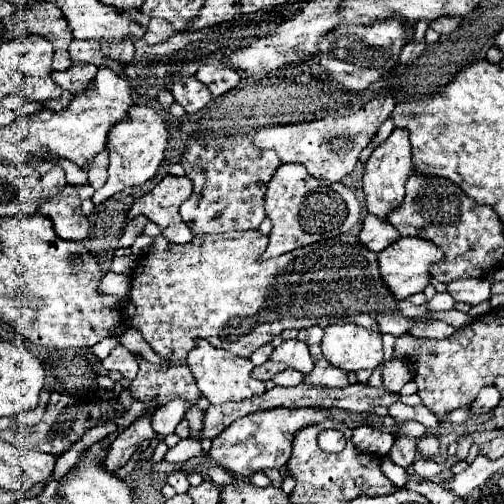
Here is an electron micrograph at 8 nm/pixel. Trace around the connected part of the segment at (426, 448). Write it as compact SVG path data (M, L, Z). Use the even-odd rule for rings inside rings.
M425 435L417 441L417 453L425 459L435 459L441 451L441 437L439 435Z

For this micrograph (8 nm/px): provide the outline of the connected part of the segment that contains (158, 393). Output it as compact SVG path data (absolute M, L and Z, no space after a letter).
M139 357L139 373L131 381L131 393L139 401L157 397L159 403L167 403L179 395L193 403L201 395L189 367L155 365L143 357Z

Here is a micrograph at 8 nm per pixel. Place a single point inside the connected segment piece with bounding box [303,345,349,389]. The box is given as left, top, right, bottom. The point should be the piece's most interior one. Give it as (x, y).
(325, 376)

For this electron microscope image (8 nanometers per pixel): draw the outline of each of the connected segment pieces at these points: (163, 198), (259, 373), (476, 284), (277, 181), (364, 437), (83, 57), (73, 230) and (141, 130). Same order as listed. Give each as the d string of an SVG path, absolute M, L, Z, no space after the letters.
M167 175L163 181L147 195L139 197L129 209L129 219L145 215L159 225L161 233L171 243L187 243L193 239L193 231L185 225L179 215L179 205L187 201L193 193L193 185L187 177Z
M267 361L267 363L259 365L259 367L255 367L255 369L251 371L251 375L253 375L255 379L259 379L259 381L269 381L269 379L273 379L277 373L281 373L281 371L285 371L285 369L287 369L287 367L283 367L281 363Z
M459 279L447 285L447 291L455 297L455 301L469 303L471 307L485 303L491 299L491 285L487 279Z
M297 163L281 165L269 181L265 193L265 211L273 221L273 229L269 233L271 243L263 253L265 259L279 257L297 247L305 247L309 243L317 243L321 239L331 239L341 233L347 233L359 219L361 203L355 193L341 181L319 181Z
M359 425L353 431L353 443L355 447L359 447L361 451L367 453L377 453L377 455L387 455L391 445L395 443L395 439L389 433L377 431L375 427L367 427L367 425Z
M73 39L73 43L69 45L69 53L71 53L71 59L75 63L93 63L93 65L111 67L113 71L123 71L123 65L119 65L117 61L111 61L111 57L101 55L99 41L77 41L77 39Z
M65 185L55 197L47 199L39 213L53 221L55 233L61 239L69 241L83 241L89 233L89 221L81 213L81 199L73 185Z
M133 105L129 111L129 119L117 123L109 137L107 137L107 149L109 149L109 177L107 183L95 191L93 203L99 205L101 201L109 199L111 195L133 187L133 185L143 185L147 179L151 179L161 161L165 159L165 151L169 145L169 129L165 119L149 105Z

